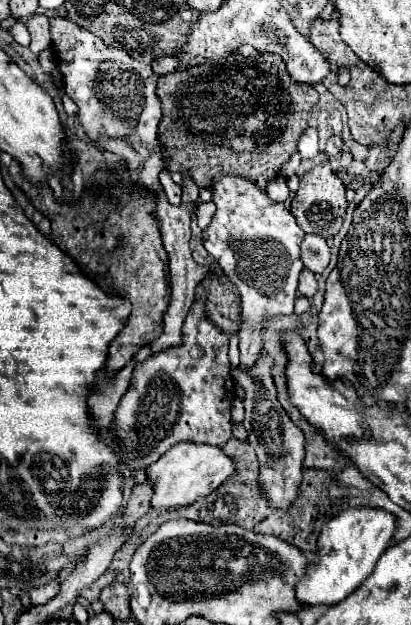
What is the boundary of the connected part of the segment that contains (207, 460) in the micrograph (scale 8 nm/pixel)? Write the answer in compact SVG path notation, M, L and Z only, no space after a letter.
M176 444L168 450L156 464L146 468L148 484L152 484L154 494L150 498L152 508L182 508L194 504L198 498L208 496L216 490L230 474L234 466L228 456L218 446L208 444Z

